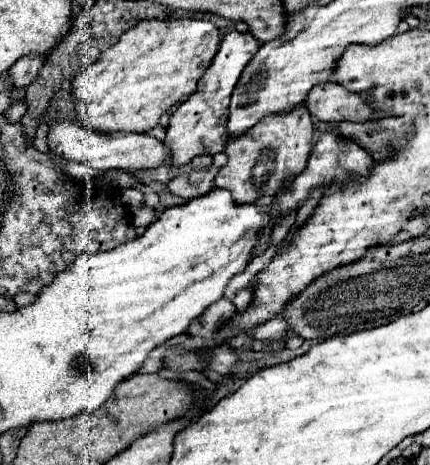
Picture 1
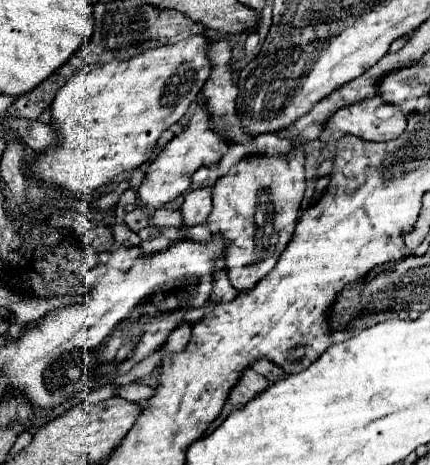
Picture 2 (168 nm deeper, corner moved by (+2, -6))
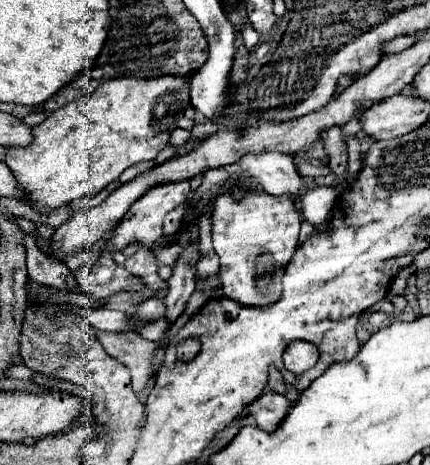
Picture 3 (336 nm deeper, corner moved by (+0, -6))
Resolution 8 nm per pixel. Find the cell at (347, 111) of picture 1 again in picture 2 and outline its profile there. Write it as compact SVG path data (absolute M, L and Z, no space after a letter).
M379 97L345 105L323 123L325 129L351 133L365 141L391 141L405 131L405 125L405 115Z

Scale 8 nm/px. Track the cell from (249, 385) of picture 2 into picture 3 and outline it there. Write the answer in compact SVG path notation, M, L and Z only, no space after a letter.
M263 393L251 405L255 405L255 413L251 415L257 421L257 427L263 431L275 431L275 427L279 427L279 423L283 421L283 415L287 415L291 407L291 403L277 393Z

